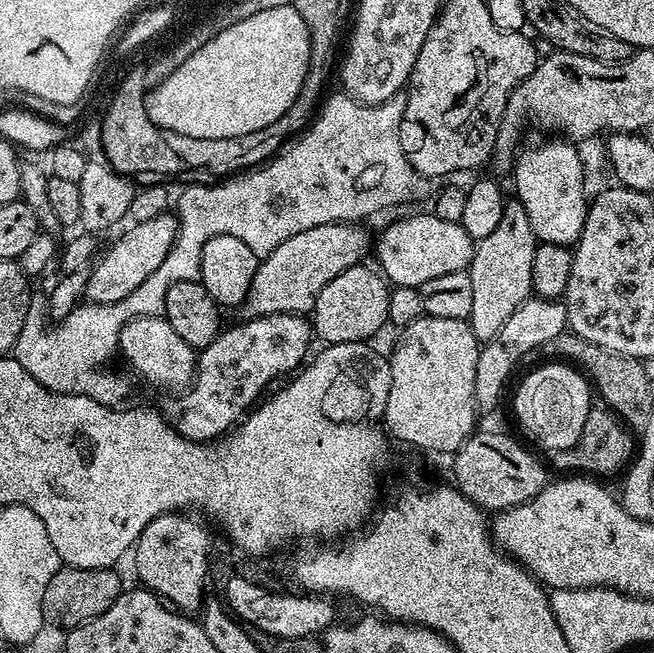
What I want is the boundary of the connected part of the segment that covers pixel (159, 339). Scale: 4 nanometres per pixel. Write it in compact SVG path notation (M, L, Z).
M163 315L139 316L122 326L120 335L119 355L128 359L128 364L148 384L156 388L187 389L196 377L197 349L182 342L174 326Z

